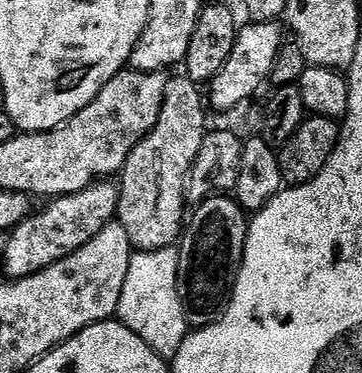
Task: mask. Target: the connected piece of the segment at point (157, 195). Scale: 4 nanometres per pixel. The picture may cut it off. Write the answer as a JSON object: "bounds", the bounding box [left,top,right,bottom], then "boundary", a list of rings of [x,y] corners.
{"bounds":[116,75,207,250],"boundary":[[[178,75],[177,78],[174,76],[170,80],[167,91],[163,95],[163,107],[159,111],[159,119],[155,127],[133,148],[127,163],[121,168],[116,220],[119,222],[120,229],[127,231],[127,239],[131,239],[134,250],[167,249],[176,246],[182,236],[183,222],[187,217],[185,187],[189,183],[189,172],[193,169],[195,159],[203,147],[203,139],[207,132],[207,126],[205,126],[207,101],[202,90],[200,93],[197,89],[200,89],[198,82],[190,77]]]}

